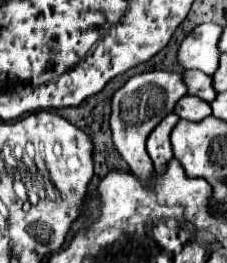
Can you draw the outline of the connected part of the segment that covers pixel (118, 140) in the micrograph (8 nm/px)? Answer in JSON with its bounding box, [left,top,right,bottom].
[111,71,187,181]

